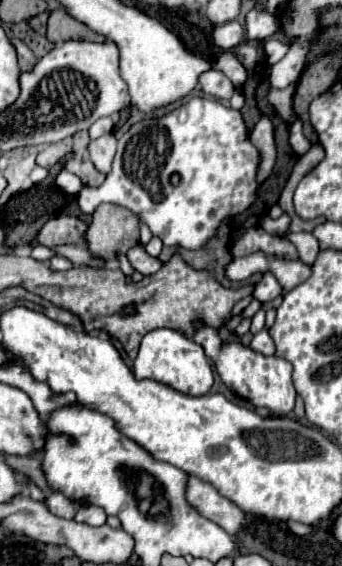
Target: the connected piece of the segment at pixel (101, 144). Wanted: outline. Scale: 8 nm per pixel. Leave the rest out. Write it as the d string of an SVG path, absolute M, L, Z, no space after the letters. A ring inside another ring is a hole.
M107 133L95 141L89 143L89 153L91 153L91 161L95 165L95 169L103 175L109 175L111 173L111 163L113 163L113 157L115 157L115 147L117 147L117 141L113 137L113 133Z

